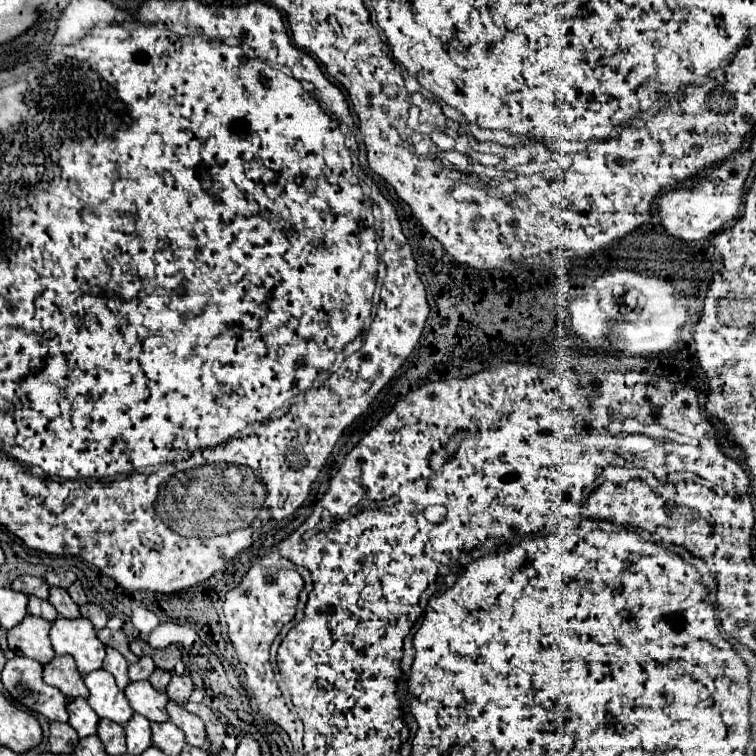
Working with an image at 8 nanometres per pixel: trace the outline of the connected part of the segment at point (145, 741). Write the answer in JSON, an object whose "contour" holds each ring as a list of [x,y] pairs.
{"contour":[[[135,713],[131,717],[131,723],[125,725],[125,733],[127,733],[127,753],[131,755],[141,755],[145,749],[153,745],[149,721],[143,719],[143,715],[139,713]]]}

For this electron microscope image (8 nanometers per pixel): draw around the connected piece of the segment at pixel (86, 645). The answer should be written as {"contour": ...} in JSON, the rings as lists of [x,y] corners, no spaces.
{"contour":[[[63,619],[51,625],[51,643],[57,655],[71,655],[77,661],[81,675],[101,669],[105,659],[105,645],[99,643],[89,619]]]}

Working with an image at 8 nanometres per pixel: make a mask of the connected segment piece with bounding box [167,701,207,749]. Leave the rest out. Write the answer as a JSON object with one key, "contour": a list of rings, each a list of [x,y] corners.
{"contour":[[[169,701],[167,705],[167,713],[169,713],[169,721],[175,723],[179,729],[183,729],[185,737],[187,737],[187,743],[191,747],[205,747],[205,741],[207,741],[207,733],[205,733],[205,723],[189,713],[185,707],[181,705],[175,705],[173,701]]]}

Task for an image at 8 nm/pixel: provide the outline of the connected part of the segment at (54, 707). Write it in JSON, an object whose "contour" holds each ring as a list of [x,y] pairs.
{"contour":[[[13,657],[3,669],[3,685],[7,693],[27,709],[45,715],[49,721],[65,723],[67,699],[65,695],[43,683],[43,665],[29,657]]]}

